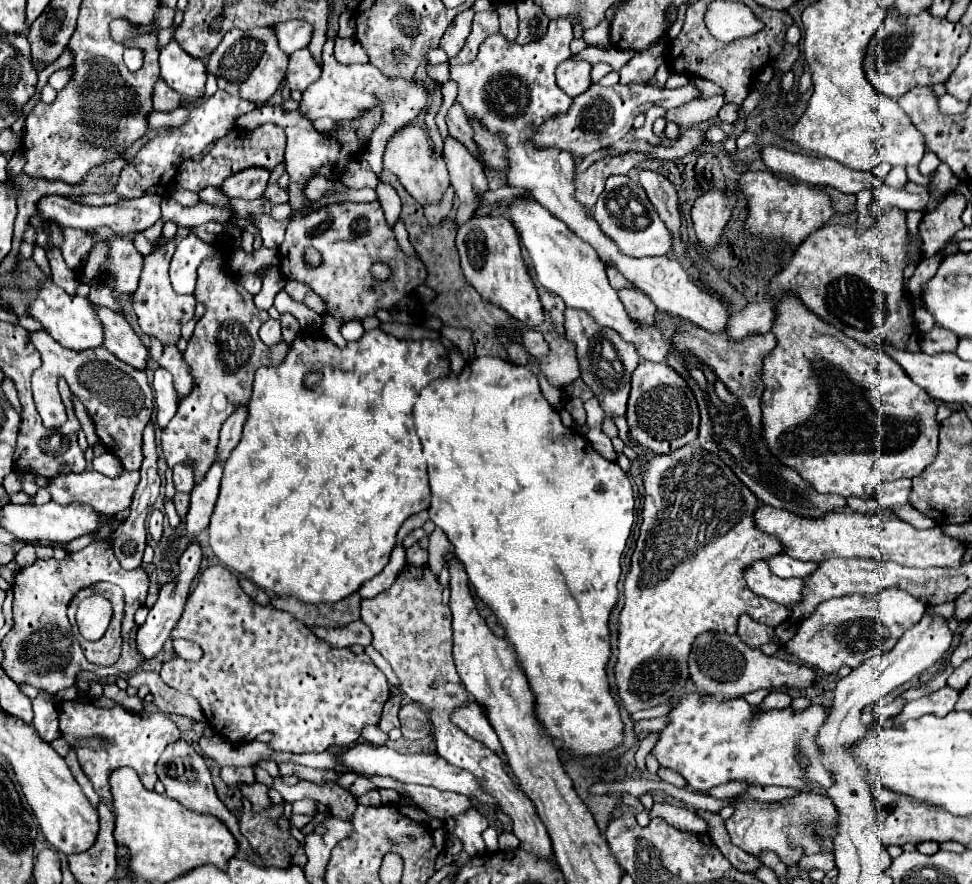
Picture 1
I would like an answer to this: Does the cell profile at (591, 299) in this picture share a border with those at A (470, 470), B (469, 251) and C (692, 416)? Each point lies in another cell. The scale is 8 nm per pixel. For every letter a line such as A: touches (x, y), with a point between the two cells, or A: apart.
A: apart
B: touches (517, 232)
C: touches (652, 360)

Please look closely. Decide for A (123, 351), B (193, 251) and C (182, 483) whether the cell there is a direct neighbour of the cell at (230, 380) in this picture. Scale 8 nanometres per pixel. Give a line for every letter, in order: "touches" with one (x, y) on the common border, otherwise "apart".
A: apart
B: touches (199, 267)
C: touches (192, 465)

